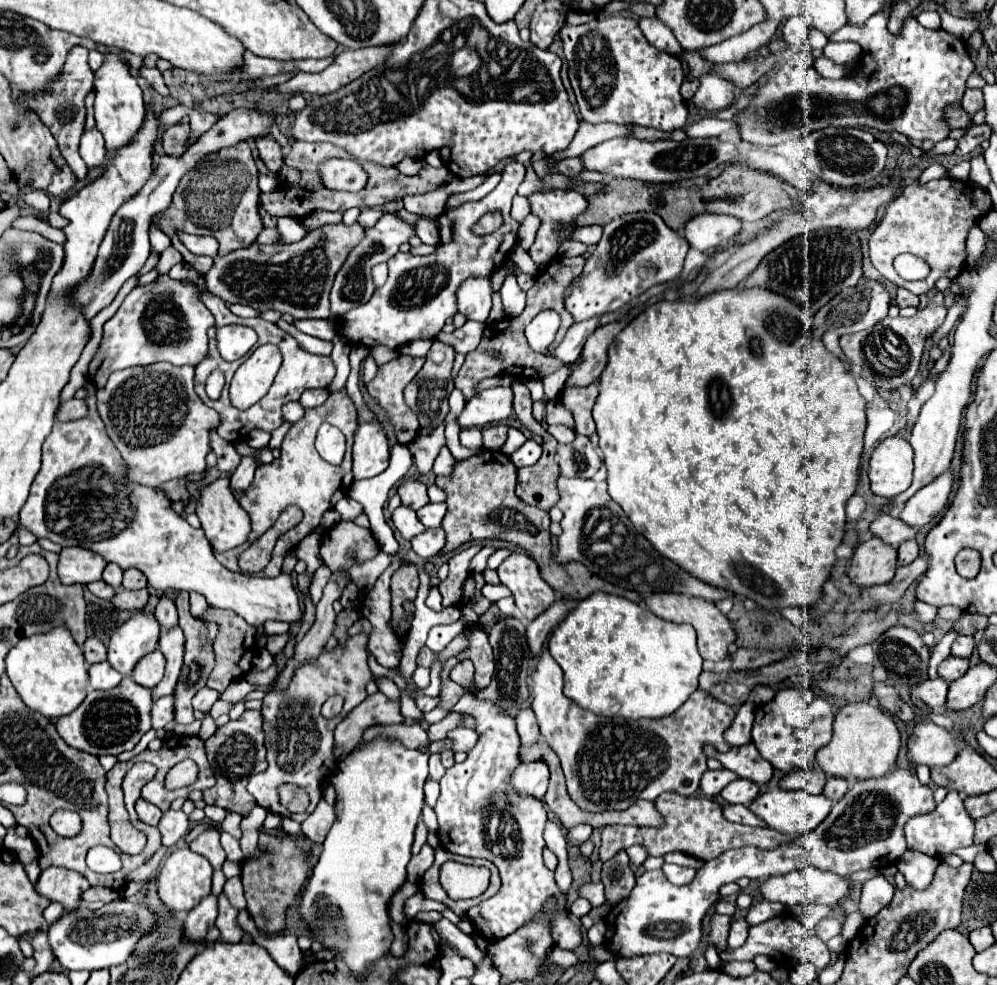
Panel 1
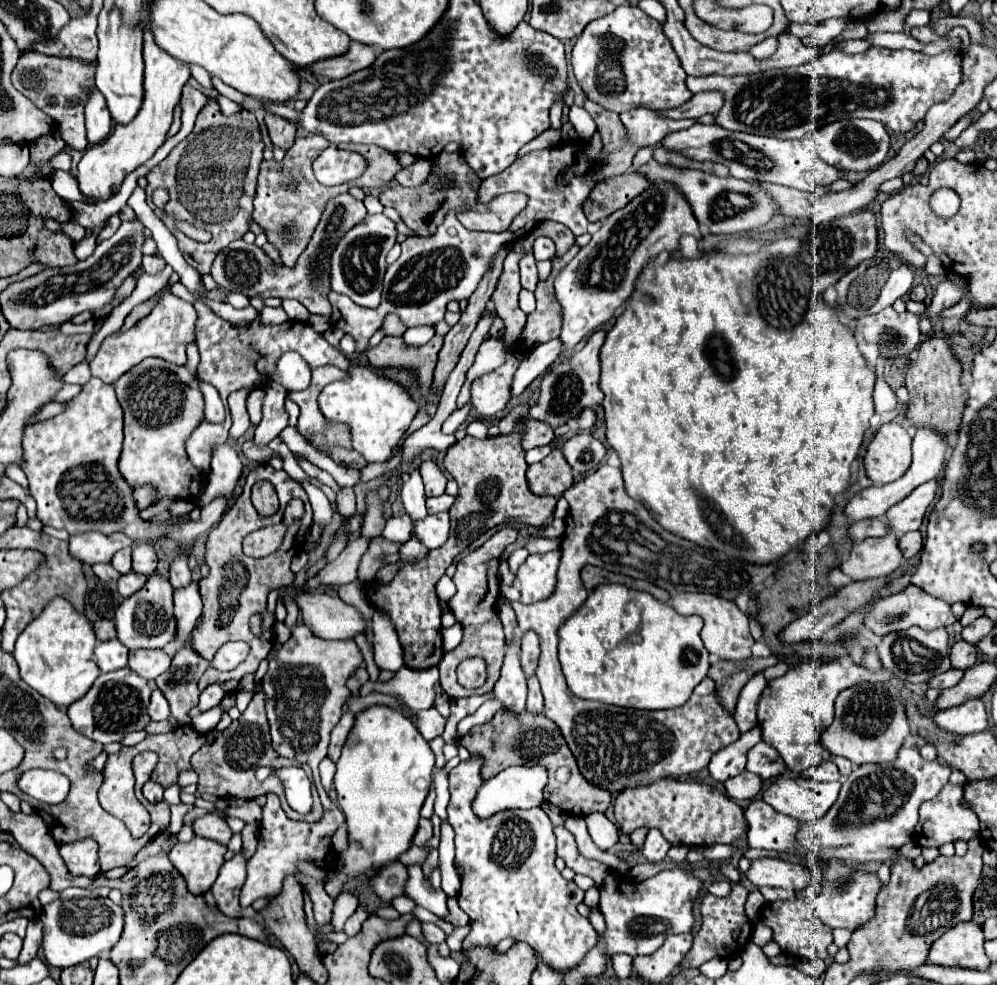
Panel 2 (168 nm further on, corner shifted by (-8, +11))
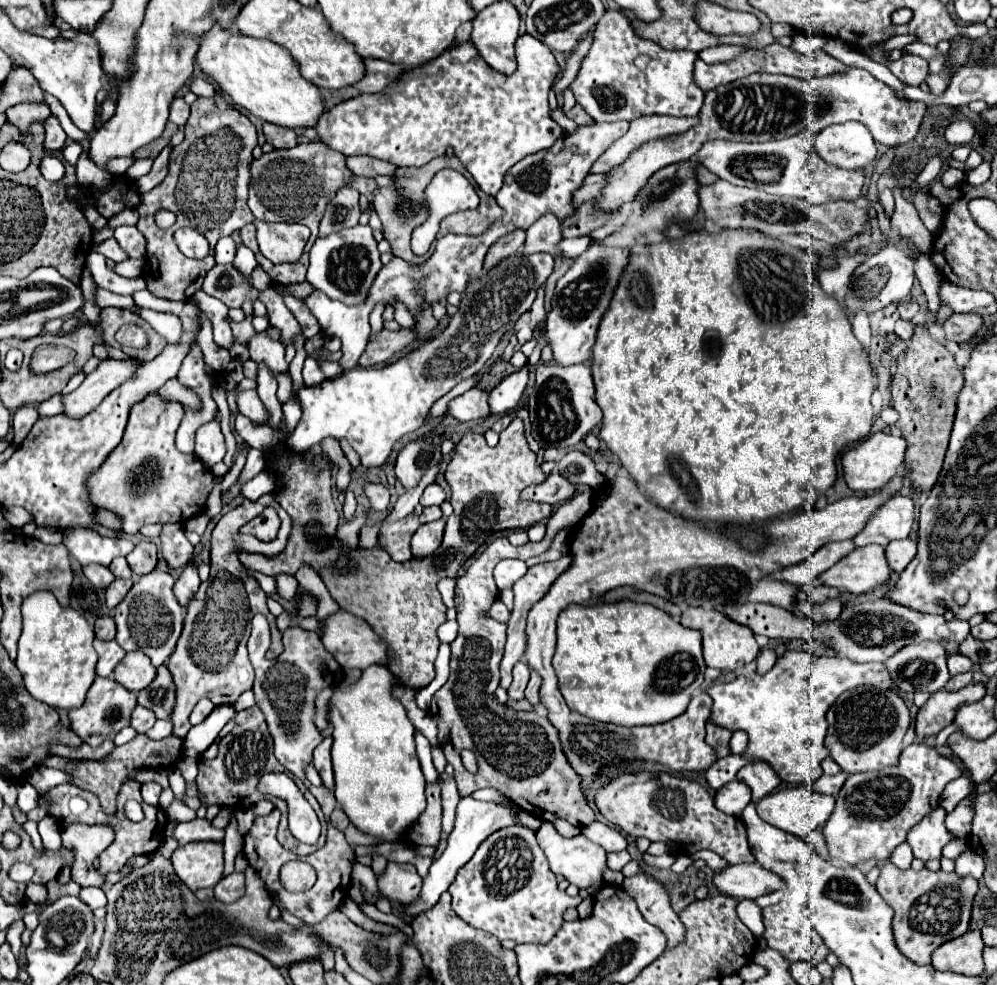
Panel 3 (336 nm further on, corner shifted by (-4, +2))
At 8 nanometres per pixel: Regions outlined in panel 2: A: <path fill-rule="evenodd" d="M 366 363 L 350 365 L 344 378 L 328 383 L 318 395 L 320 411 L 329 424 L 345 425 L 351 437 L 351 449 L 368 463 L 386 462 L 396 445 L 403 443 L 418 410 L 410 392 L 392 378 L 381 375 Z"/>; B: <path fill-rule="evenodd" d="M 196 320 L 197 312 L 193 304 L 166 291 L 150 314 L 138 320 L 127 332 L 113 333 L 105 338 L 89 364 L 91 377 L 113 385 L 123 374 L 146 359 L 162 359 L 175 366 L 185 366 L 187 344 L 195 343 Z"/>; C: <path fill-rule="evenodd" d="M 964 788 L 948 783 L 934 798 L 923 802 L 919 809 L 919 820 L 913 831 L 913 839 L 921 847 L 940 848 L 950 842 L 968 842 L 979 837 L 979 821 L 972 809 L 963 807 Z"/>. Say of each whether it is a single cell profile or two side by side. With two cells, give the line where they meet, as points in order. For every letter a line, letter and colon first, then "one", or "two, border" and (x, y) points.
A: one
B: one
C: one

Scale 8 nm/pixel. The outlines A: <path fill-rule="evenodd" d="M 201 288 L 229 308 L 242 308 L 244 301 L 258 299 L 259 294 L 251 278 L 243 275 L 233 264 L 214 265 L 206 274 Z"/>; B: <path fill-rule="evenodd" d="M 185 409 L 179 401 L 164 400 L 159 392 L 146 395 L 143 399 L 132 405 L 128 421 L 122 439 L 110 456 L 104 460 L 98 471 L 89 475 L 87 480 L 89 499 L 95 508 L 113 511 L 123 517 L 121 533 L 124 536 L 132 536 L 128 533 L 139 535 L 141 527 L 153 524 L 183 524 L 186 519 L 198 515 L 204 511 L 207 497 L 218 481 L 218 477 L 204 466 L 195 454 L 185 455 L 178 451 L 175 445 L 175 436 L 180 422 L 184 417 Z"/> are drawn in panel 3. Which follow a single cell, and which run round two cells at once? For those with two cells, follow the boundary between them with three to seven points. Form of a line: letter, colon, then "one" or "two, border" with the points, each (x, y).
A: one
B: one

